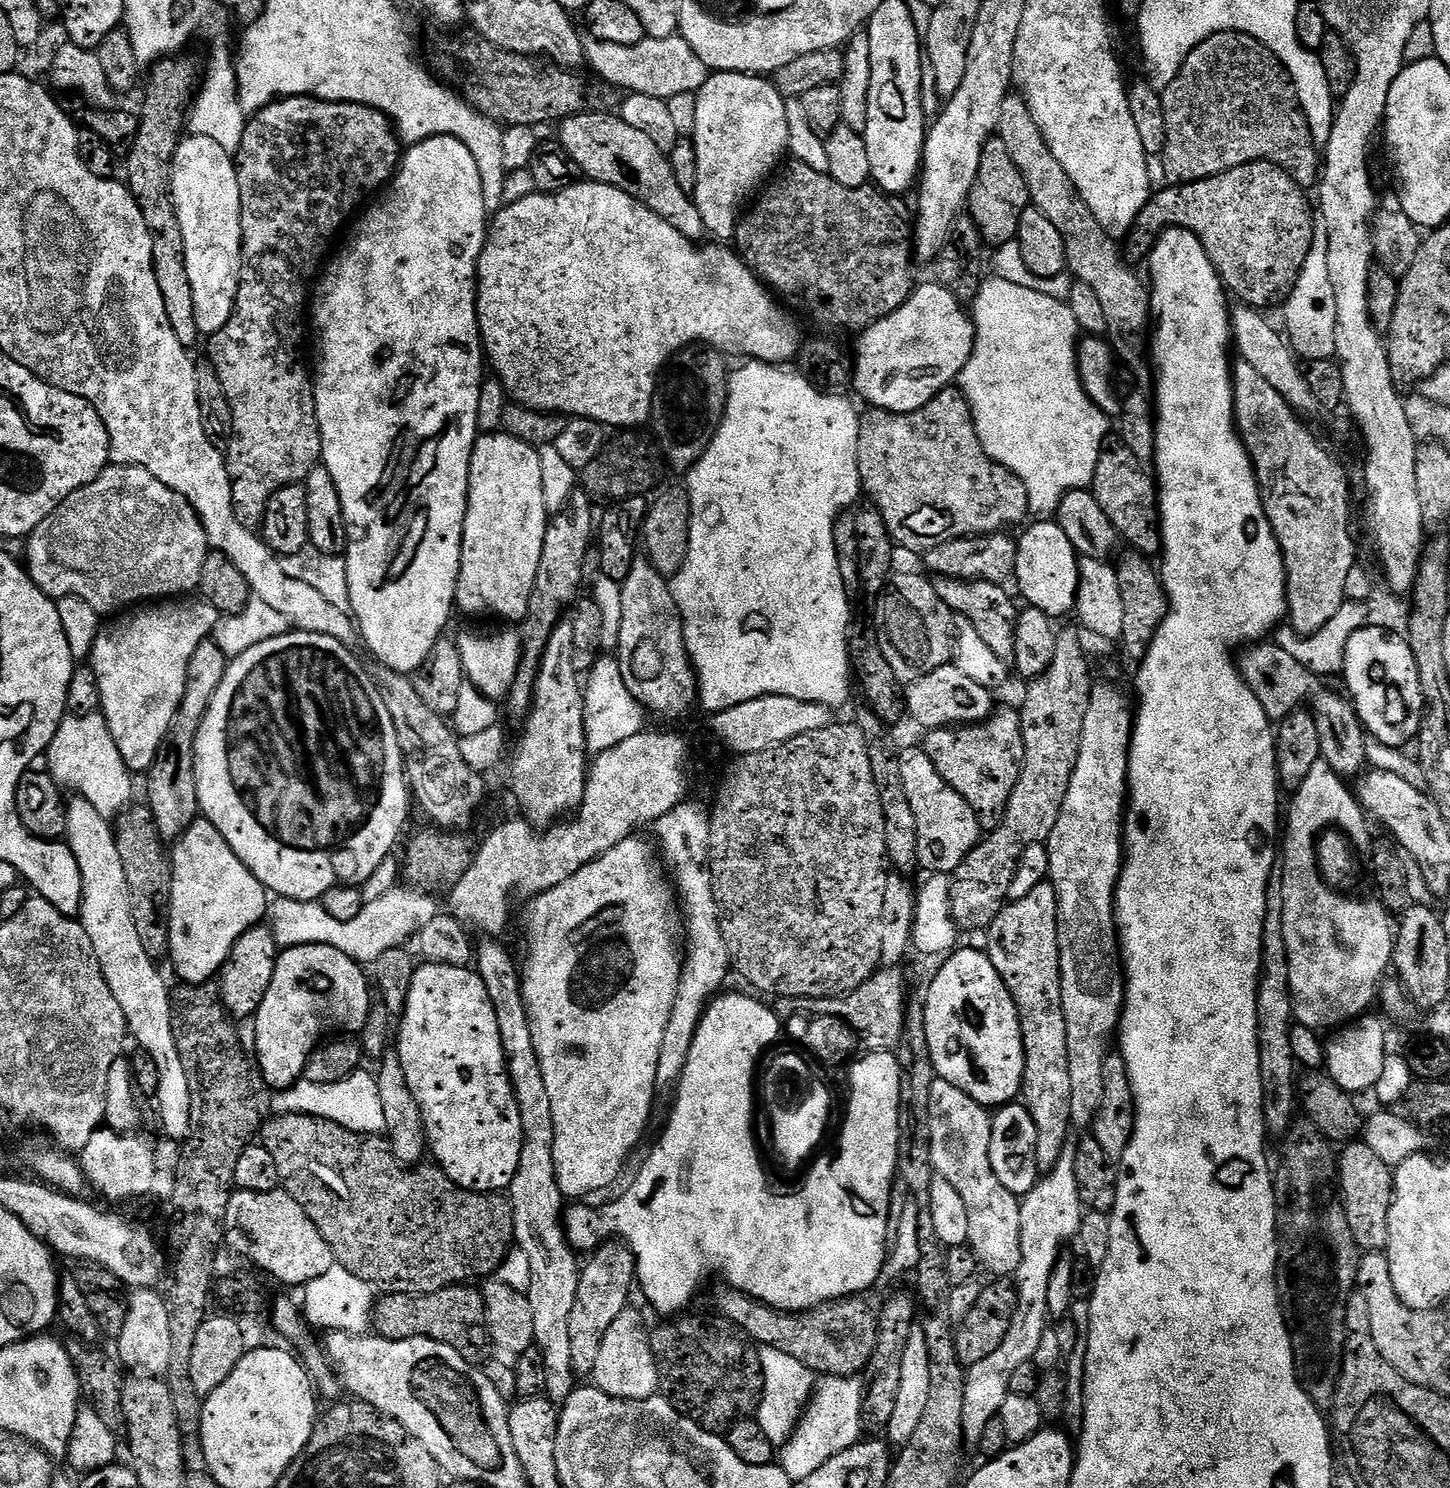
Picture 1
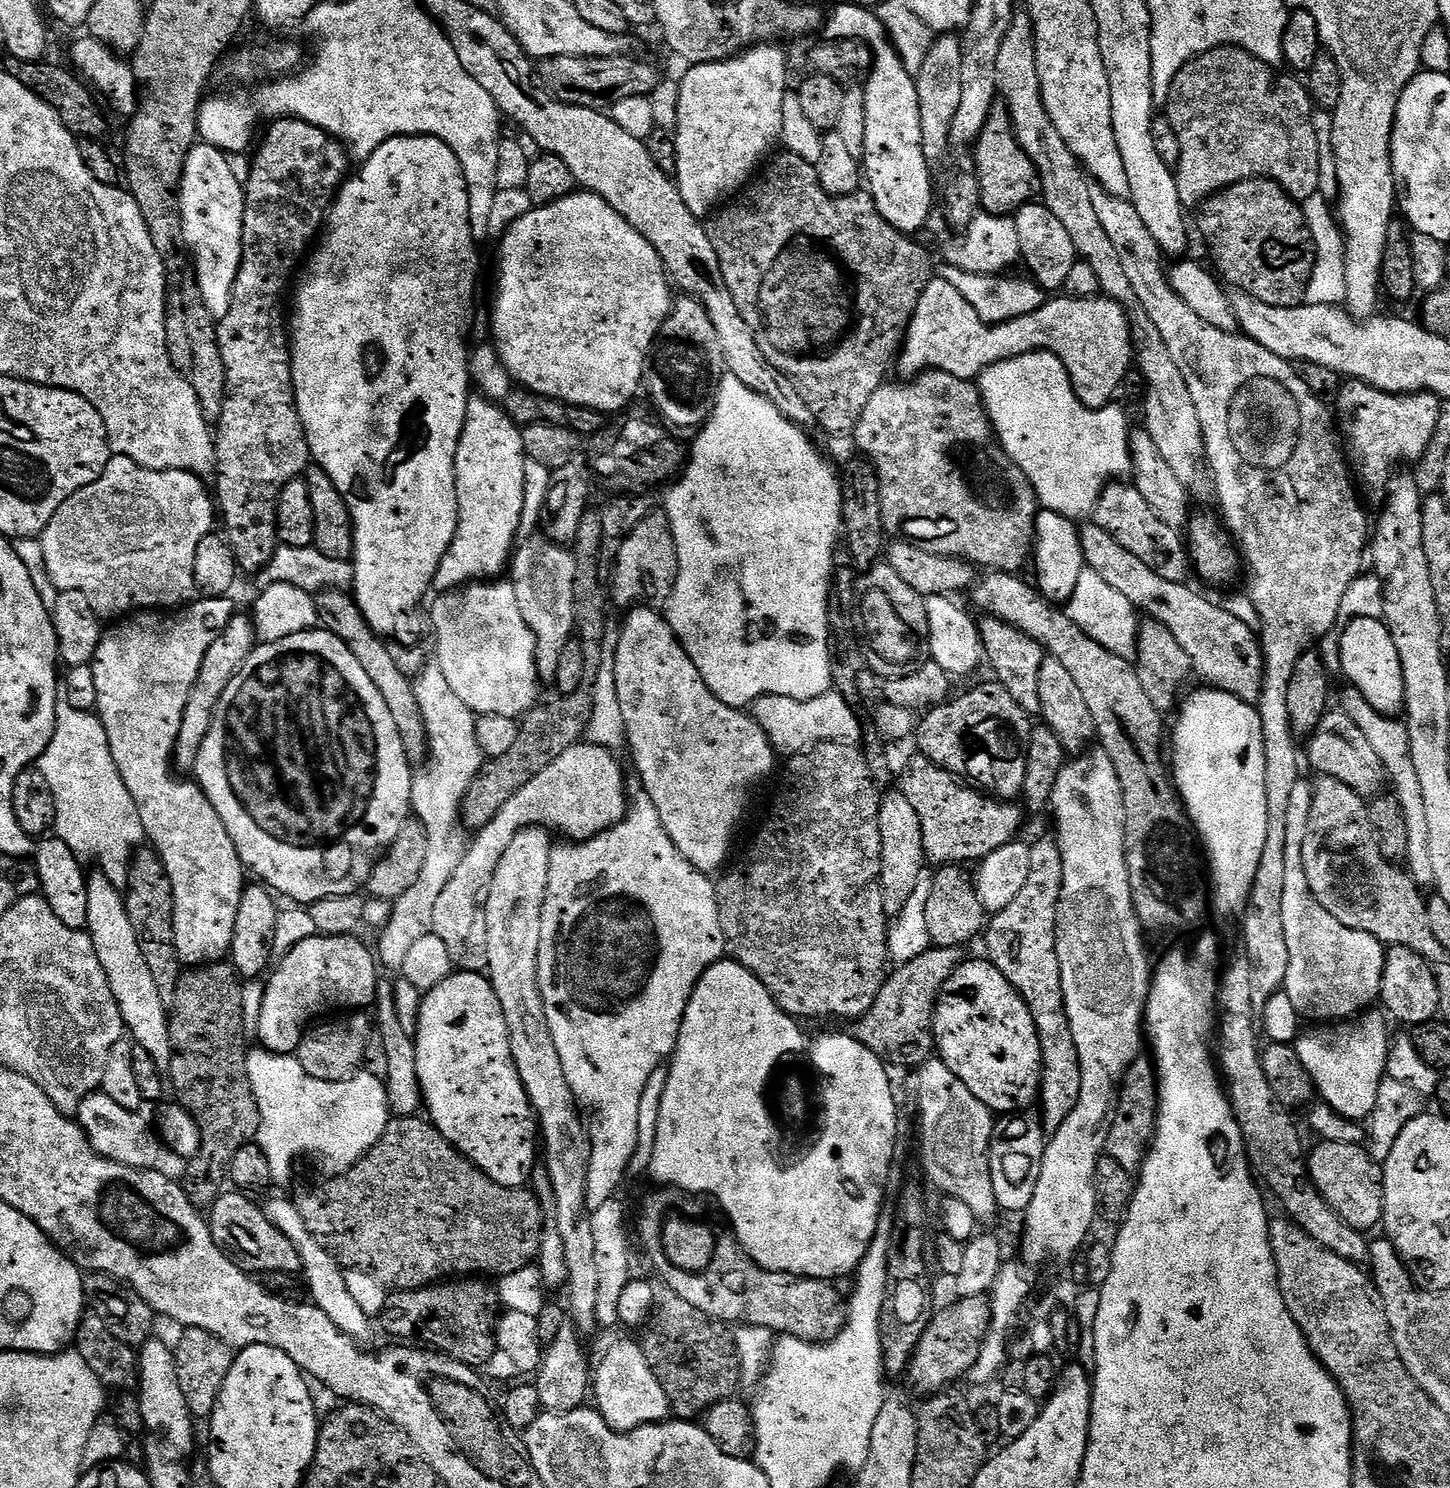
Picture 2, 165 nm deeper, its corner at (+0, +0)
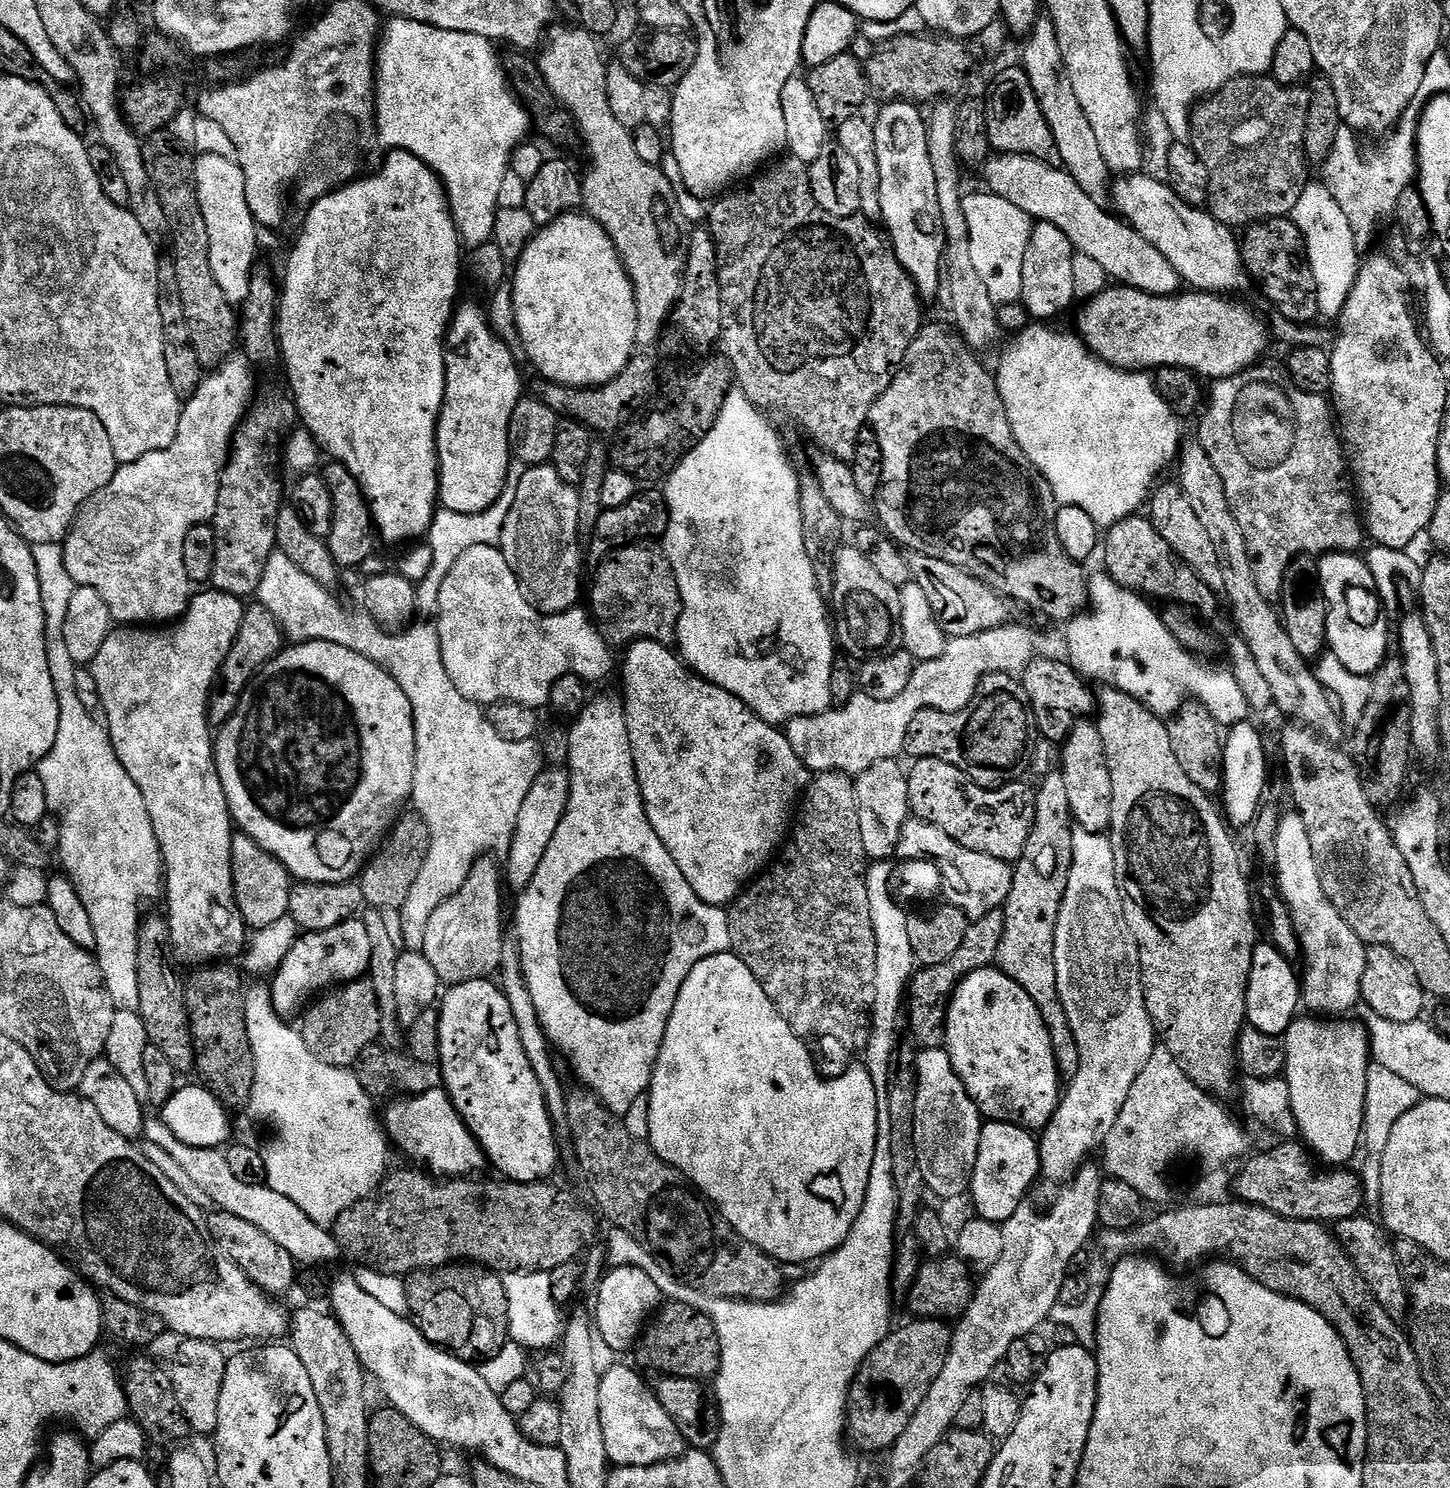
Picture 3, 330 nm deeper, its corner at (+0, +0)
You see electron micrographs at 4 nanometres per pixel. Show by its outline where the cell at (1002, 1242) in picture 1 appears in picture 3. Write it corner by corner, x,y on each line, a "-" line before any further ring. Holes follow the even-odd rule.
925,1048
917,1054
917,1106
914,1111
914,1146
918,1146
918,1166
922,1166
925,1189
936,1196
952,1200
969,1191
972,1186
974,1166
978,1162
978,1142
982,1117
980,1107
972,1100
962,1078
954,1070
944,1048

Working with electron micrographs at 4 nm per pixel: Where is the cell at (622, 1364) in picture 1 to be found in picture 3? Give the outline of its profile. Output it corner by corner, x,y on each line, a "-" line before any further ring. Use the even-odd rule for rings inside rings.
616,1364
613,1368
605,1367
600,1377
598,1399
600,1399
602,1409
602,1434
606,1438
606,1454
609,1461
615,1467
625,1468
626,1466
654,1466
683,1456
686,1451
684,1435
678,1430
670,1414
666,1414
662,1402
658,1402
650,1384
648,1388
647,1382
639,1376
641,1373
635,1367
633,1368
627,1368
624,1364

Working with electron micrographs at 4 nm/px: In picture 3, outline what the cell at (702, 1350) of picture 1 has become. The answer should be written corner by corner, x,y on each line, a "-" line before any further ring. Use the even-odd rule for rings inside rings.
665,1303
645,1327
638,1341
639,1352
639,1367
653,1368
660,1372
661,1377
677,1376
708,1382
720,1371
720,1343
716,1327
706,1313
699,1312
694,1306

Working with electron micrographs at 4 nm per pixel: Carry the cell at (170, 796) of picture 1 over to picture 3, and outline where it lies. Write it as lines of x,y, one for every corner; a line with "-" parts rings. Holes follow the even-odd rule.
252,603
244,609
238,638
234,646
230,646
230,654
226,654
226,662
220,667
215,689
208,697
208,722
213,726
222,725
230,719
234,710
238,710
240,696
252,683
252,679
280,653
286,644
285,634
280,629
274,614
270,614
270,610
266,610
263,604

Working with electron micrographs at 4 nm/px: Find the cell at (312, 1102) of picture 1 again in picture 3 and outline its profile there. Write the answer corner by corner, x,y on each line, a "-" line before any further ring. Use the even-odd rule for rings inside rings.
267,983
256,984
244,994
246,1030
250,1034
250,1046
254,1050
256,1077
252,1087
250,1109
260,1120
269,1120
276,1131
276,1141
263,1149
266,1162
267,1187
278,1190
282,1198
290,1198
310,1222
325,1226
335,1225
346,1210
358,1202
367,1200
383,1184
390,1171
388,1148
390,1141
373,1097
362,1090
355,1071
351,1067
339,1068
327,1065
306,1046
301,1033
282,1019
272,1005
272,989

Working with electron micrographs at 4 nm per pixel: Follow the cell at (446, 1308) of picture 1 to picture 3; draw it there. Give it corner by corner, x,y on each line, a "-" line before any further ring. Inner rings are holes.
461,1262
412,1272
404,1280
408,1312
427,1340
460,1360
483,1362
509,1343
508,1303
503,1279
489,1268

